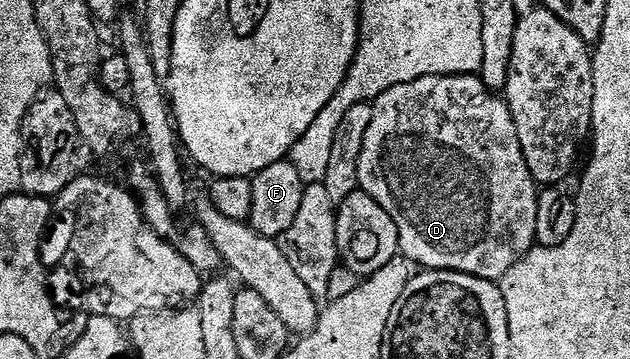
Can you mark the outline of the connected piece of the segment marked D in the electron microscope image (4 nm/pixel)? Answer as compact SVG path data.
M460 73L457 77L422 77L413 83L401 83L375 98L371 105L372 118L365 131L359 159L359 186L393 219L399 232L399 248L402 256L424 270L452 269L454 273L468 273L486 281L498 282L507 274L509 267L518 265L520 259L536 248L537 203L540 190L525 163L521 143L517 139L517 127L513 123L511 108L502 96L487 89L479 75Z

